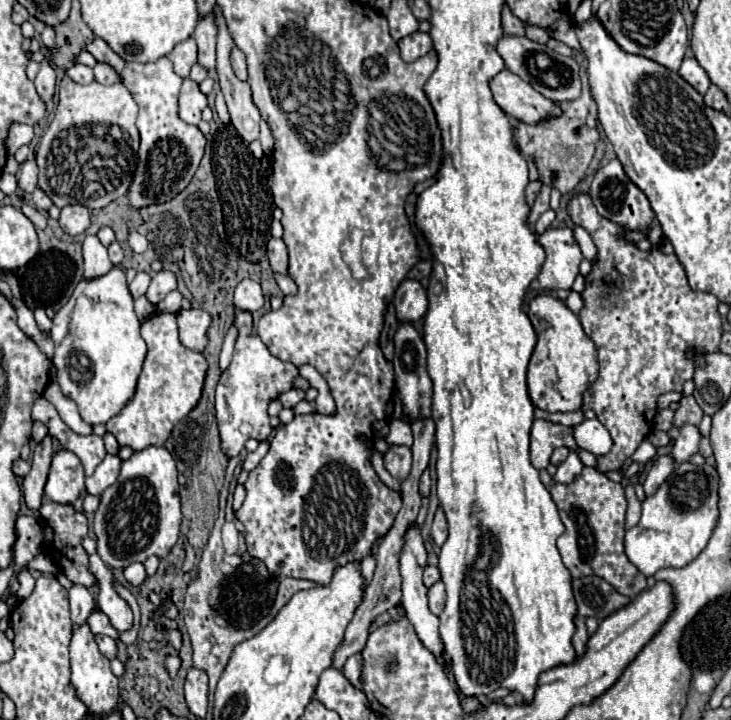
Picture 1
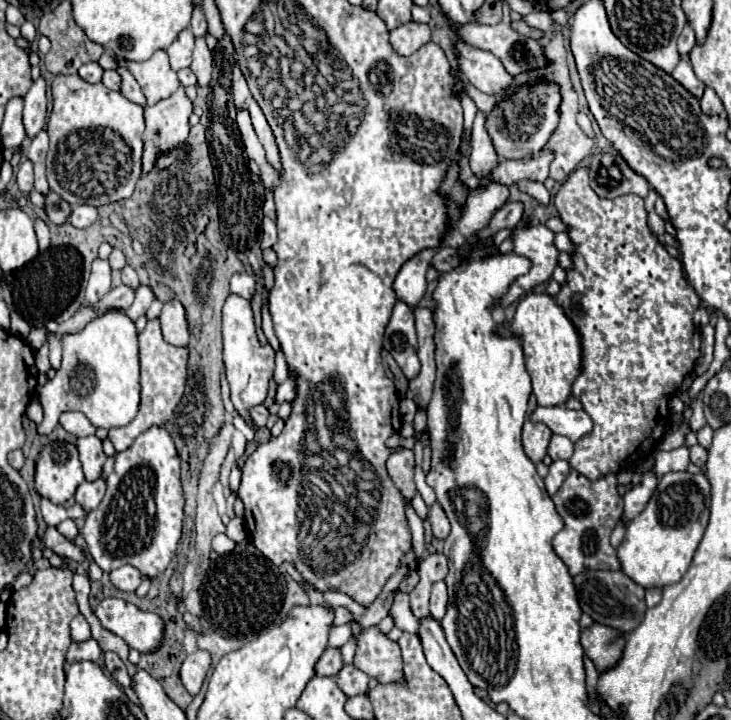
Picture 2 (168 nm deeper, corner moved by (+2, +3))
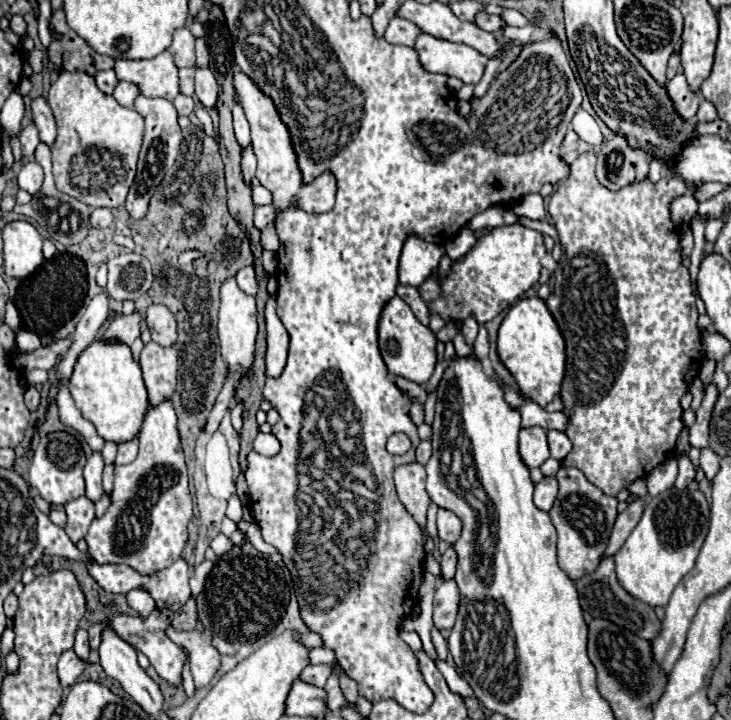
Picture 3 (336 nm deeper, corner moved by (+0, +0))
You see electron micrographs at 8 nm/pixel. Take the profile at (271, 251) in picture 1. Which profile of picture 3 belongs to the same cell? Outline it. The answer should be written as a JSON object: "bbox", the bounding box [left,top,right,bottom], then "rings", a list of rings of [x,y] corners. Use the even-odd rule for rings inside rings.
{"bbox":[254,206,276,230],"rings":[[[258,206],[254,214],[254,226],[258,230],[264,230],[268,224],[272,224],[276,218],[276,208],[274,206]]]}

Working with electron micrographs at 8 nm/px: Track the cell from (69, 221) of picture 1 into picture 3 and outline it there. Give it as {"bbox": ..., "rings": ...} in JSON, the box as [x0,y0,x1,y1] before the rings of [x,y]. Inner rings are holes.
{"bbox":[90,208,114,228],"rings":[[[96,208],[90,212],[90,226],[92,228],[108,228],[112,224],[114,216],[110,208]]]}

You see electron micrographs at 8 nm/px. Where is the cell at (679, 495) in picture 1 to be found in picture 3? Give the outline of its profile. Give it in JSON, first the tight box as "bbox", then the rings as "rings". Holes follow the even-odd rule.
{"bbox":[614,486,710,606],"rings":[[[672,486],[666,492],[658,494],[656,498],[650,498],[644,508],[642,520],[638,522],[638,526],[634,528],[630,538],[624,542],[624,546],[614,556],[616,574],[618,574],[618,580],[624,586],[624,590],[650,606],[666,606],[672,590],[694,568],[694,560],[696,560],[700,546],[706,538],[706,532],[708,532],[708,522],[710,522],[710,506],[708,506],[704,492],[700,492],[698,488],[696,490],[694,488],[678,490]]]}

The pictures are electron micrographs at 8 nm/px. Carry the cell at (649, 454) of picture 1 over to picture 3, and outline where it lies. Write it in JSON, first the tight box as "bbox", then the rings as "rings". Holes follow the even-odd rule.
{"bbox":[550,468,618,582],"rings":[[[560,468],[556,476],[560,492],[550,510],[550,518],[558,532],[558,564],[576,582],[598,568],[616,520],[618,500],[590,484],[578,468]]]}

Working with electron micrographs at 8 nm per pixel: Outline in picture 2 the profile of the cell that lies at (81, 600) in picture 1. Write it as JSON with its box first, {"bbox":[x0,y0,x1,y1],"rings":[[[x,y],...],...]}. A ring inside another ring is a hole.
{"bbox":[70,615,90,641],"rings":[[[76,615],[70,627],[72,627],[72,639],[74,641],[88,641],[90,639],[90,625],[86,623],[84,615]]]}

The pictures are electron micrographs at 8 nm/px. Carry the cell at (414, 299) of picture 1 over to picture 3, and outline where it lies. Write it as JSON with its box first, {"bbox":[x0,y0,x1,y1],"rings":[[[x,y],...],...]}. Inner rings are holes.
{"bbox":[400,236,446,288],"rings":[[[410,236],[402,248],[400,256],[400,284],[420,288],[424,280],[432,274],[432,270],[438,266],[440,258],[446,254],[446,250],[438,244],[426,242],[422,238]]]}

